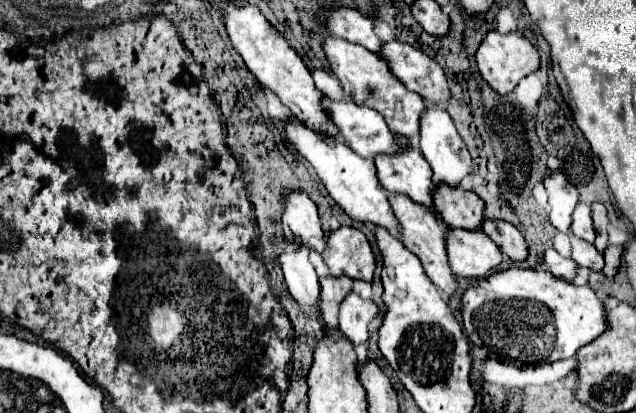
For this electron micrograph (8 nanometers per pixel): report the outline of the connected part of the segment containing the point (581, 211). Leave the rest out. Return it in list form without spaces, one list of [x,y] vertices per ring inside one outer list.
[[[579,202],[579,206],[575,208],[571,232],[577,234],[579,238],[591,242],[591,244],[595,242],[595,228],[593,228],[593,218],[591,218],[591,206],[589,204]]]

